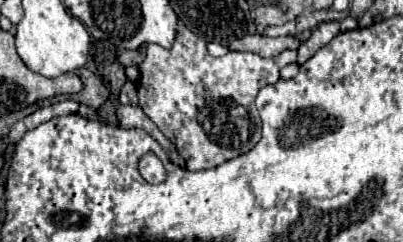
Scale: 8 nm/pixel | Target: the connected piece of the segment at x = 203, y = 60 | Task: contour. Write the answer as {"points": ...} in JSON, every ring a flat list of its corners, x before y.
{"points":[[179,26,173,48,161,48,151,44,147,58,139,66,139,106,147,118,177,146,177,152,187,164,187,170,215,168,235,156,249,152,261,138,261,118,255,108,257,92,279,80,279,66,273,58,261,58,251,52,229,52,221,58,213,58,207,52,203,38,195,36,185,26]]}

